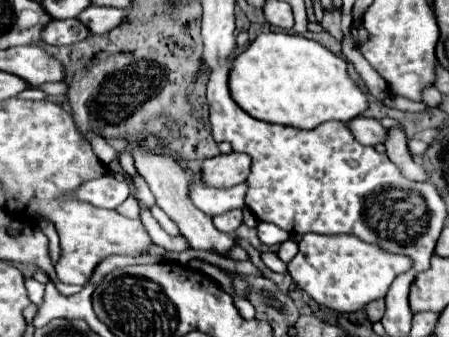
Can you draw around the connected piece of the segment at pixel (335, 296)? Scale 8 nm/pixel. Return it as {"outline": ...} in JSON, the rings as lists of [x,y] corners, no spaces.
{"outline":[[[307,233],[299,241],[299,253],[287,265],[297,287],[307,291],[319,305],[333,311],[359,311],[367,303],[387,295],[393,279],[413,267],[411,257],[395,255],[379,245],[365,243],[355,235]]]}

